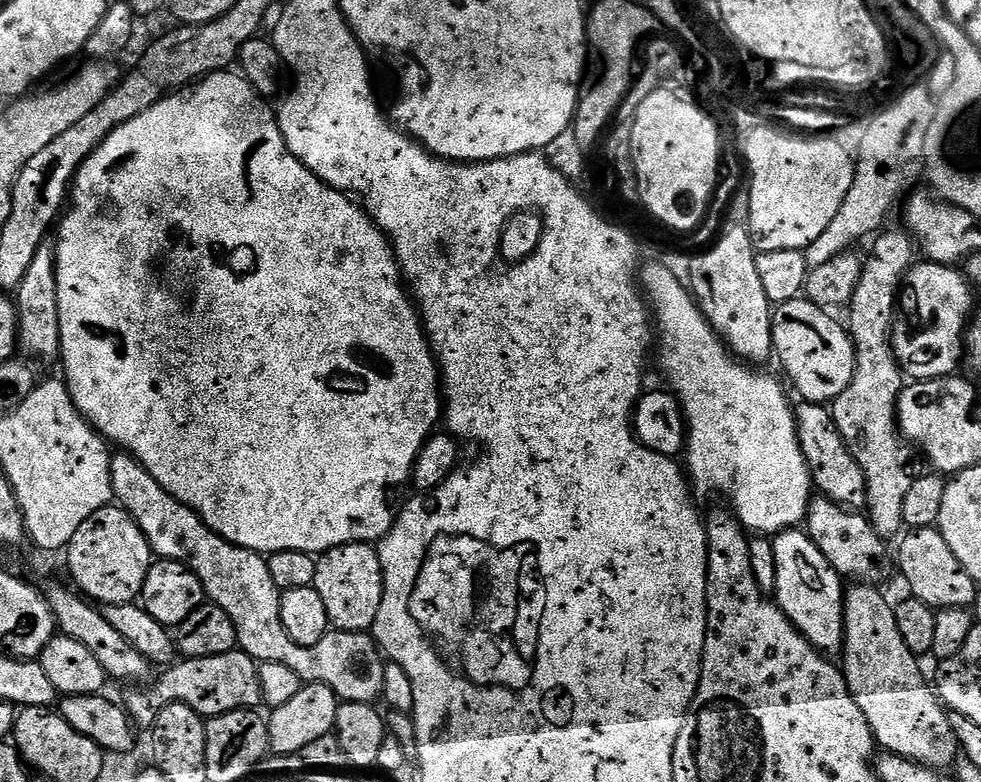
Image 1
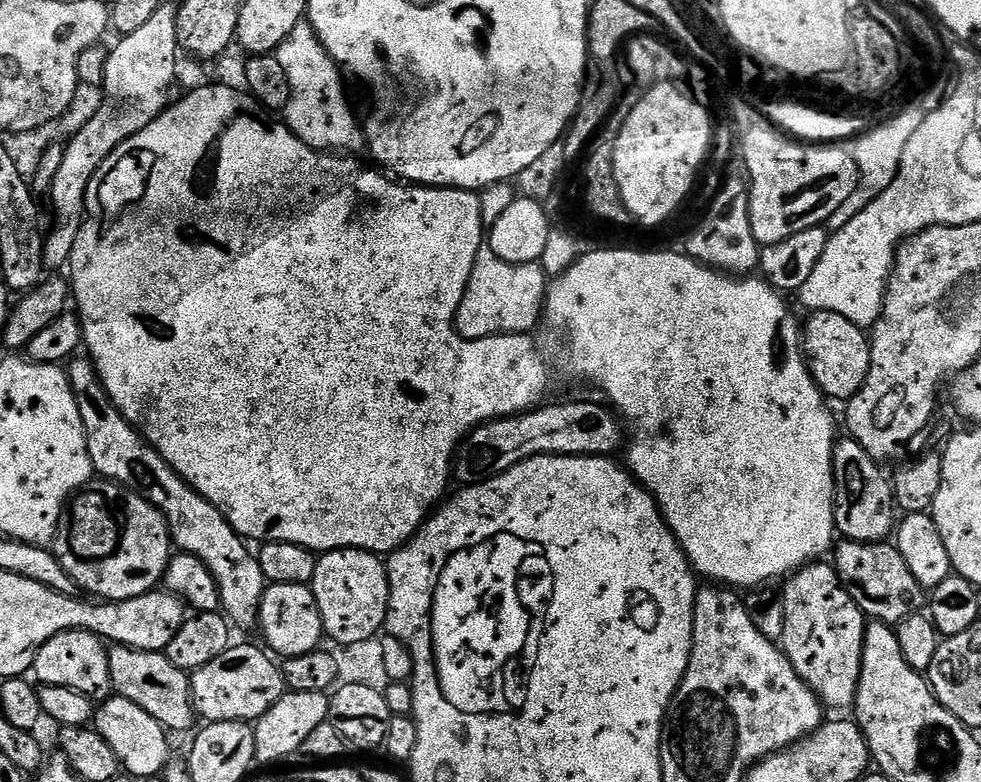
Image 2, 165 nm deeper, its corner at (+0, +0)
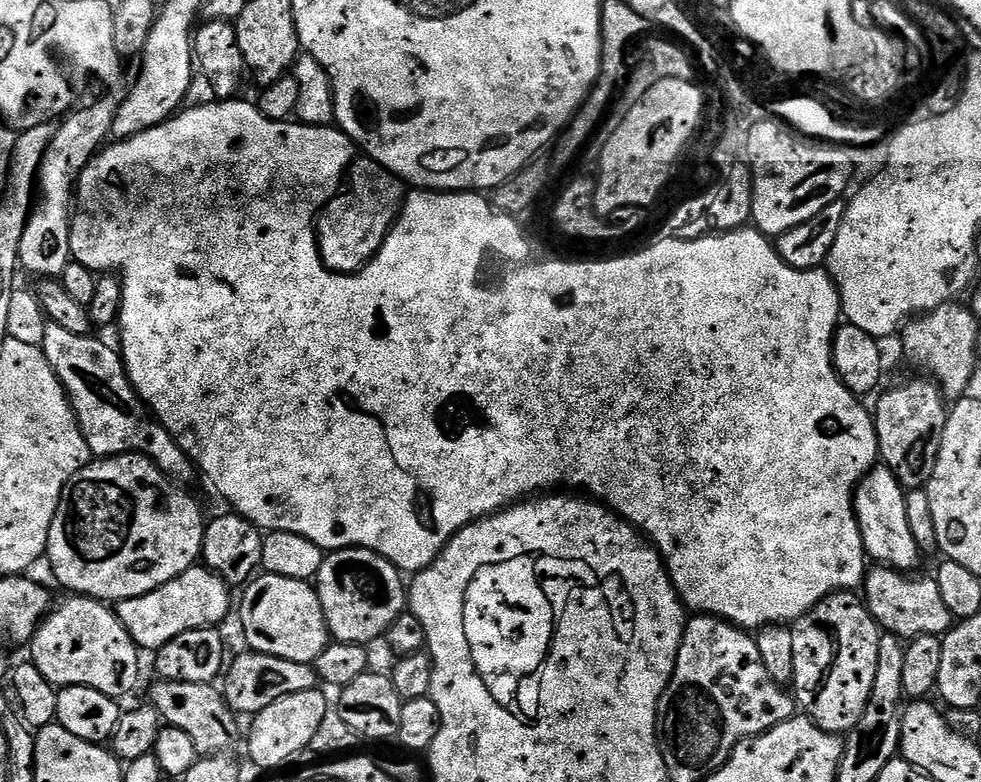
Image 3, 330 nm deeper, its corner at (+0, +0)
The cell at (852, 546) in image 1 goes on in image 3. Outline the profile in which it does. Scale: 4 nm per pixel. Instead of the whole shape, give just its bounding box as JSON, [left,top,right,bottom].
[862,566,954,638]

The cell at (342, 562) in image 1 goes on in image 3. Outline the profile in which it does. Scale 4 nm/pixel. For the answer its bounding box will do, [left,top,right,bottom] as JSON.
[314,548,406,646]

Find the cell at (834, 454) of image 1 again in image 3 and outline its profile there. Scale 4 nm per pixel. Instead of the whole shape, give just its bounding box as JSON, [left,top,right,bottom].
[854,466,922,573]

